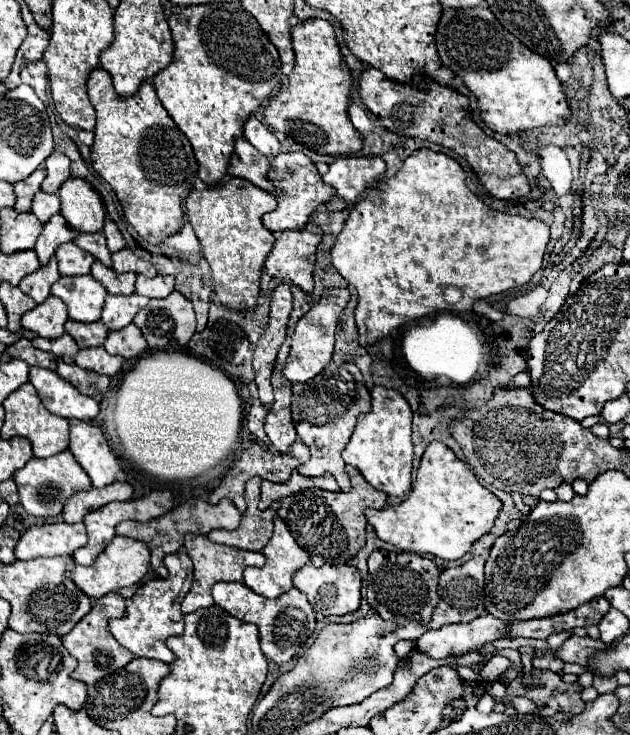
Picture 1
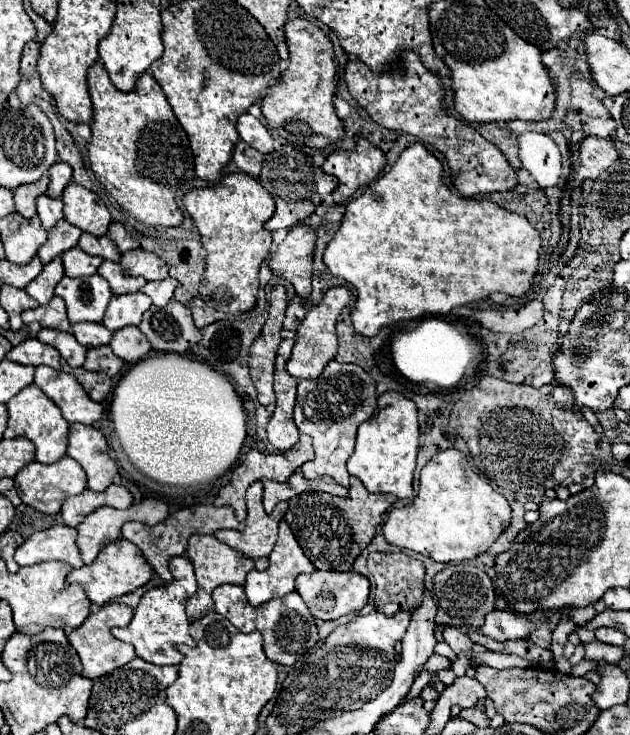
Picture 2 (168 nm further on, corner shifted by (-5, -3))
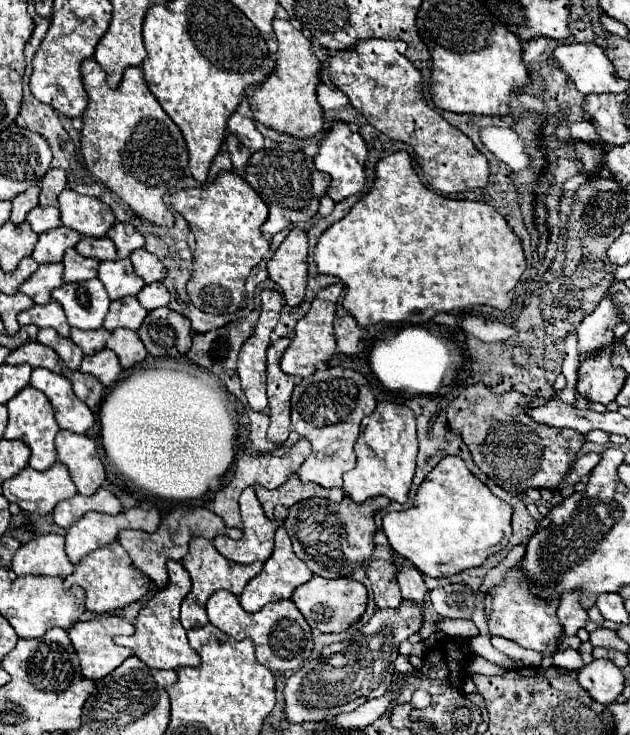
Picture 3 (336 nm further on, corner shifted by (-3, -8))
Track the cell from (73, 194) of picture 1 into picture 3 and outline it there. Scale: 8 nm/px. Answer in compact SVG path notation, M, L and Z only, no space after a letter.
M70 188L62 190L58 196L58 208L62 214L62 224L80 232L82 236L102 238L114 224L114 212L110 206L92 196L82 196Z

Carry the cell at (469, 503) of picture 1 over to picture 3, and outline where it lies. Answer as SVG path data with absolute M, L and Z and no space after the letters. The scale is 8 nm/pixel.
M446 456L434 466L432 472L426 474L424 482L418 488L416 500L408 510L390 512L382 518L382 530L396 554L410 560L420 572L440 578L440 576L452 576L462 570L482 566L490 554L502 550L512 534L510 516L512 516L512 506L502 502L498 496L494 496L488 490L488 486L482 484L466 468L460 456Z

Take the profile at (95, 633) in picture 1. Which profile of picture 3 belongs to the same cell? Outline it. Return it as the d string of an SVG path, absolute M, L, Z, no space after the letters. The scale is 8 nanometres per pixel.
M106 614L106 616L98 616L94 620L88 622L76 622L72 626L72 630L68 630L68 636L72 638L72 646L80 658L80 666L82 666L82 676L90 678L90 680L100 680L102 676L110 674L114 668L118 668L126 658L132 656L130 648L122 648L114 644L114 636L116 634L132 634L134 628L132 624L122 618L122 616L114 616L114 614Z

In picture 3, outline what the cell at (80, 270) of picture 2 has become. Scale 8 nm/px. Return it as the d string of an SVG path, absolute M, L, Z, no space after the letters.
M74 248L64 254L64 282L82 282L98 276L98 260L80 256Z

